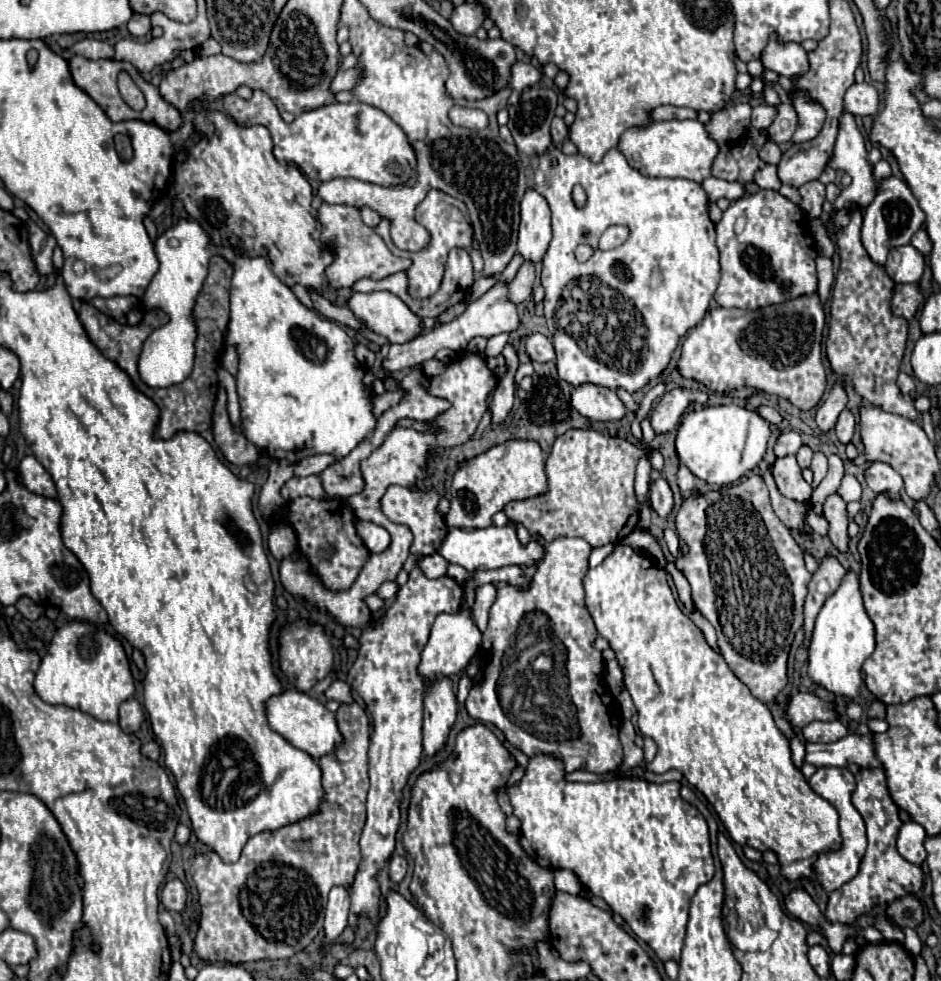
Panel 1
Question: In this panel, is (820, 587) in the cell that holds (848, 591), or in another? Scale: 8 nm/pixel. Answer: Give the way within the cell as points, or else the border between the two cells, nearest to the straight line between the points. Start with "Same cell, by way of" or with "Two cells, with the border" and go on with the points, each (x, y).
Two cells, with the border (807, 650), (811, 643), (811, 636), (818, 613), (822, 610), (824, 603), (838, 590), (848, 572)

